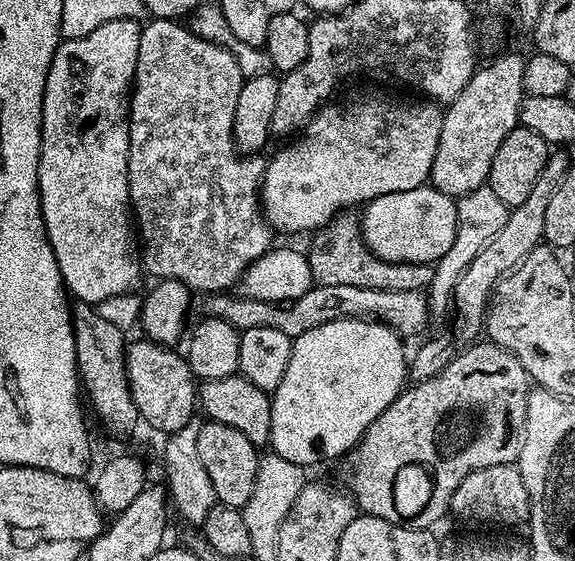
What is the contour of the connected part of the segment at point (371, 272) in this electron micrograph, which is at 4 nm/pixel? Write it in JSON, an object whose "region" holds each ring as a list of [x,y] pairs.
{"region":[[[344,211],[329,224],[316,229],[310,238],[311,250],[306,250],[314,284],[330,286],[352,286],[375,289],[426,290],[434,278],[430,264],[415,265],[412,262],[387,262],[371,253],[363,241],[360,218],[354,212]]]}

